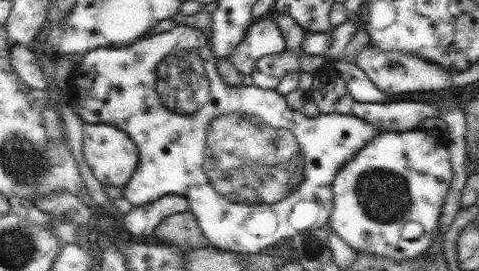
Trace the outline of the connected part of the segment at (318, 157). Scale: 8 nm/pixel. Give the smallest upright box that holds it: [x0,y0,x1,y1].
[65,23,383,254]

